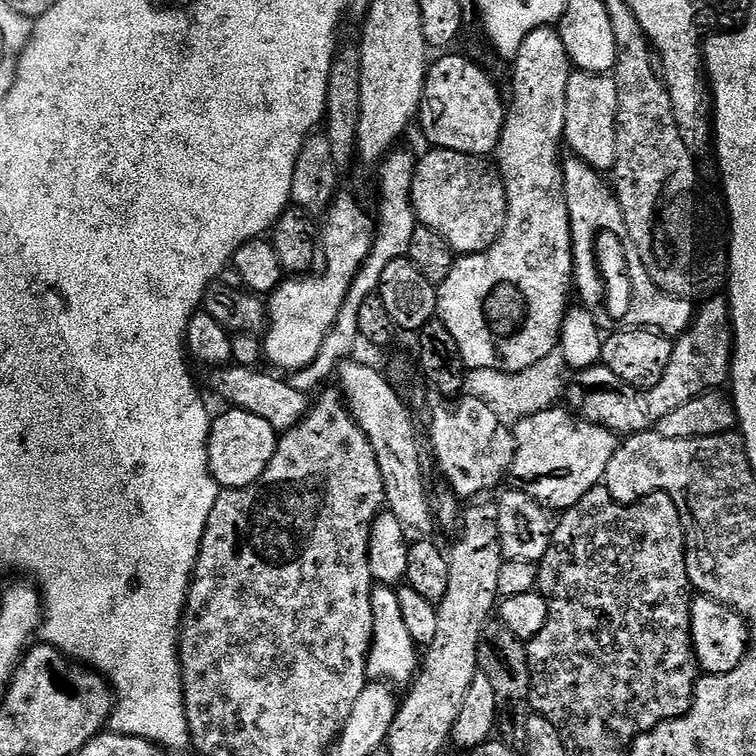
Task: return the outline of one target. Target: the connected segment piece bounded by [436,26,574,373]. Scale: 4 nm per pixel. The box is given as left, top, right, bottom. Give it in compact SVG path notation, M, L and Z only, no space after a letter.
M549 26L546 28L539 28L534 30L530 34L526 34L526 42L522 42L522 46L518 50L515 60L511 61L510 68L512 68L512 100L510 96L510 103L506 108L506 115L504 117L504 129L500 135L500 141L496 147L494 153L494 164L500 174L500 179L504 182L504 189L506 190L506 202L508 203L508 213L506 214L506 222L504 223L504 229L502 234L485 250L484 252L476 252L473 256L460 256L459 259L453 263L450 274L446 278L446 282L442 282L438 286L436 294L436 310L438 313L439 323L446 326L446 330L450 330L450 334L454 338L454 342L458 342L458 350L460 351L461 358L464 359L465 365L468 368L489 368L490 370L502 371L502 372L520 372L526 370L528 366L534 366L536 362L546 358L548 354L560 343L560 327L564 324L564 318L569 311L570 303L568 304L568 291L573 291L574 288L574 265L572 262L572 231L570 230L570 214L568 213L568 207L566 206L566 194L564 193L564 173L562 171L562 155L560 156L560 148L562 149L562 141L564 138L564 127L566 126L566 82L572 77L574 71L566 54L566 46L562 46L562 38L559 31L555 27Z

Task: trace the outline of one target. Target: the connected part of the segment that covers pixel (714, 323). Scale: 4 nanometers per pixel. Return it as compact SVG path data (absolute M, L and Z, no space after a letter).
M709 295L704 302L701 308L699 305L695 309L692 325L673 343L670 366L666 366L666 374L662 374L653 388L630 388L603 366L581 368L567 387L567 407L580 418L608 428L612 433L635 434L653 431L670 410L678 410L678 406L694 397L713 391L714 386L719 385L716 383L720 376L727 377L730 372L725 356L730 348L730 313L727 295Z

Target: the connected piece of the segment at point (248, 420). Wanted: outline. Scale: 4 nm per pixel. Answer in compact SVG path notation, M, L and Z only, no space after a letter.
M229 407L219 417L213 419L212 429L208 435L208 465L212 477L221 489L245 488L255 482L270 464L274 456L278 434L266 418L250 414L241 408Z

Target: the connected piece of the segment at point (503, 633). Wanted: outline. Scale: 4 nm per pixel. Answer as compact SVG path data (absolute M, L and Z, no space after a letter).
M498 618L489 619L484 625L478 642L479 675L485 676L494 686L496 707L496 732L499 739L510 748L523 749L526 742L526 722L530 715L532 675L528 669L528 649L525 641L519 640Z

